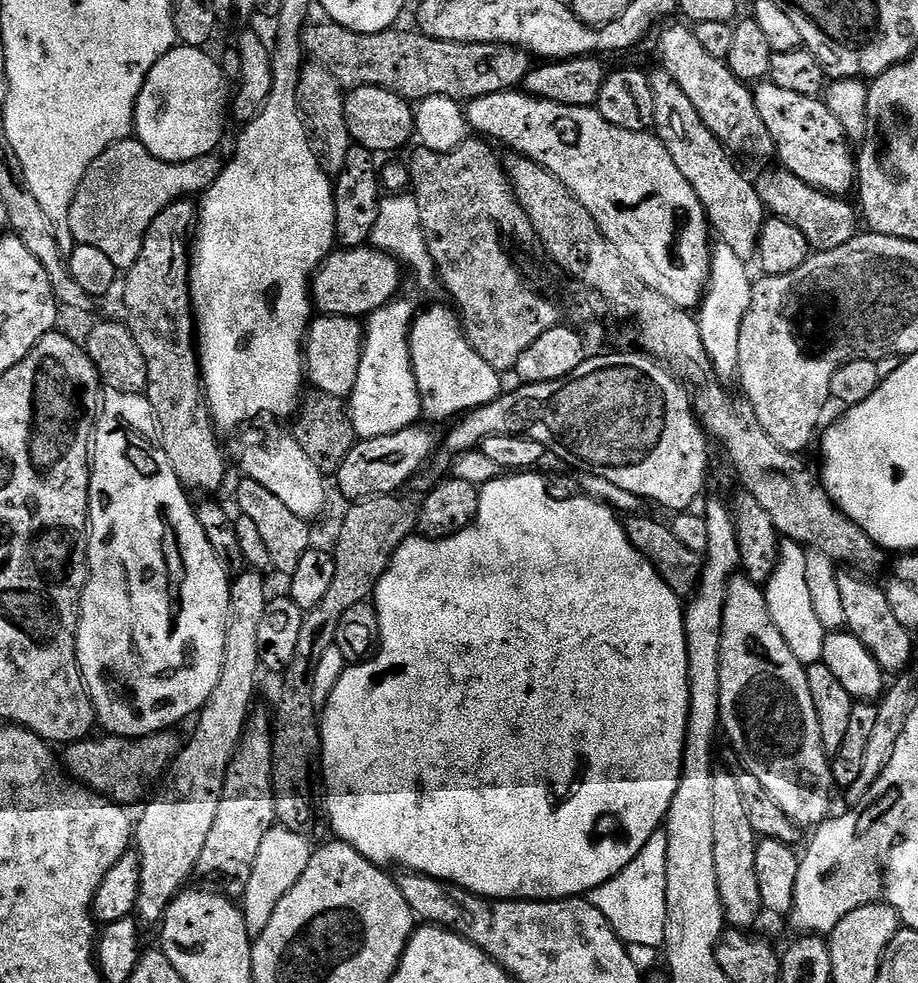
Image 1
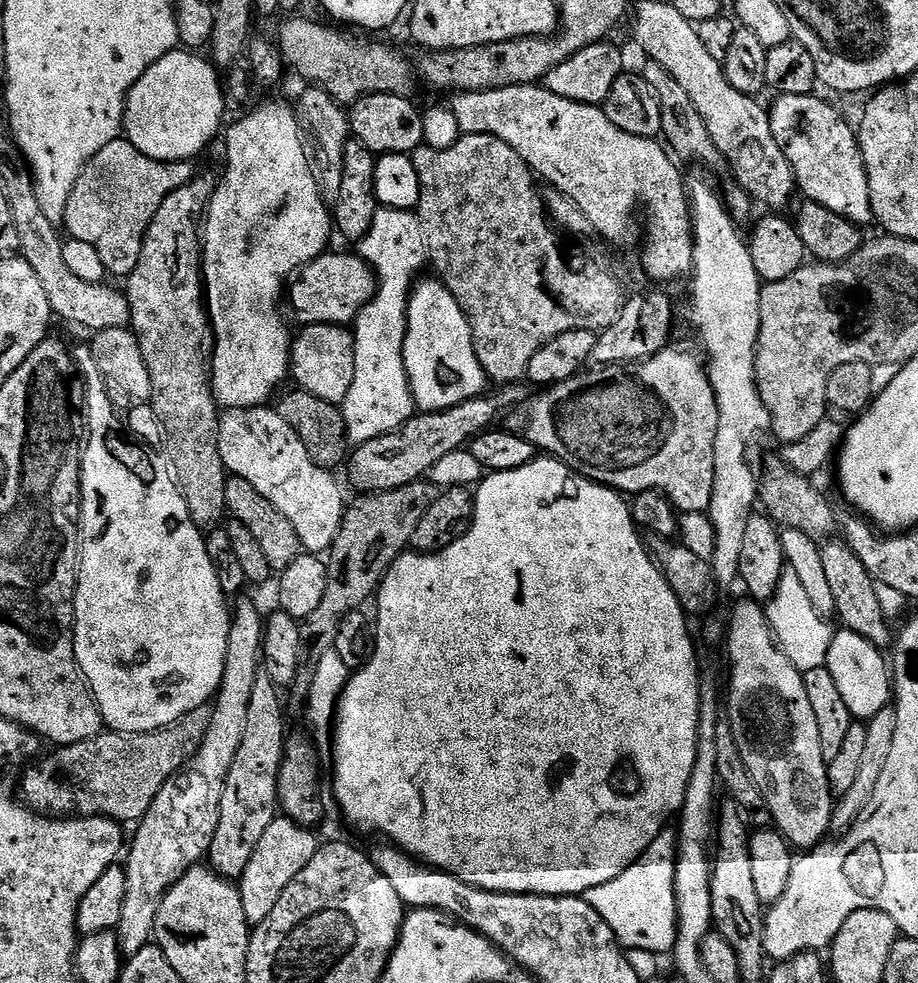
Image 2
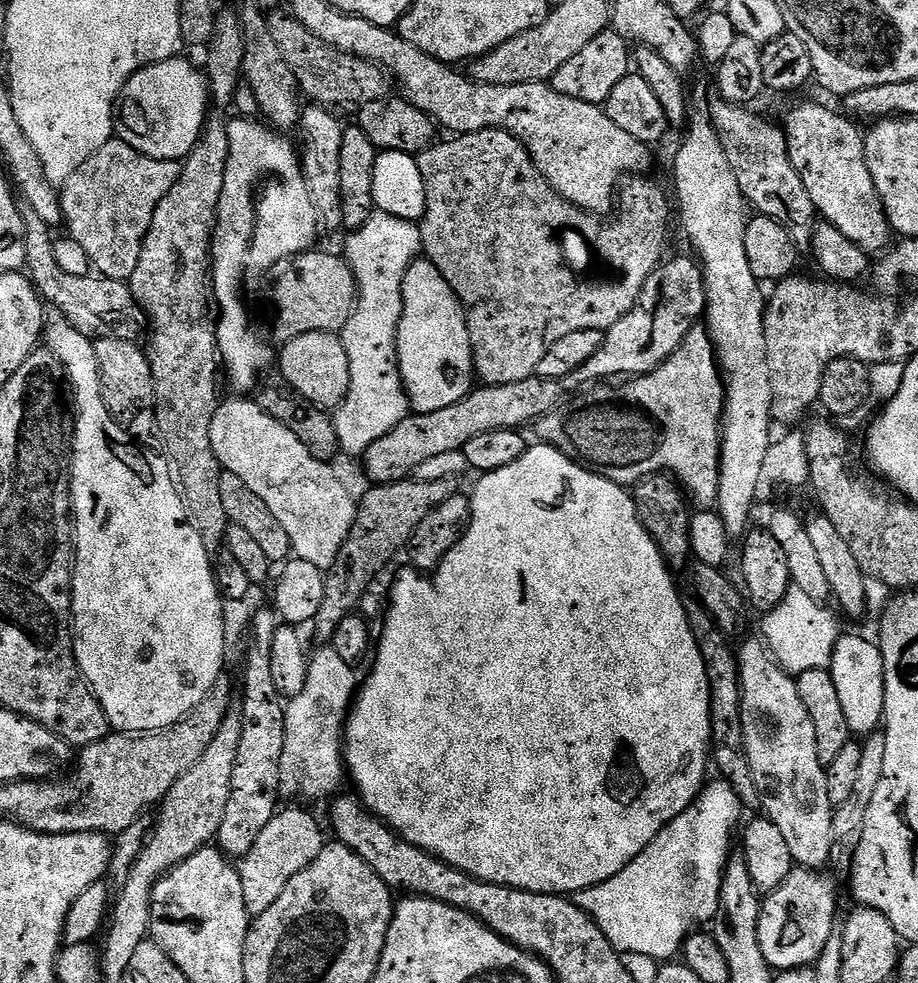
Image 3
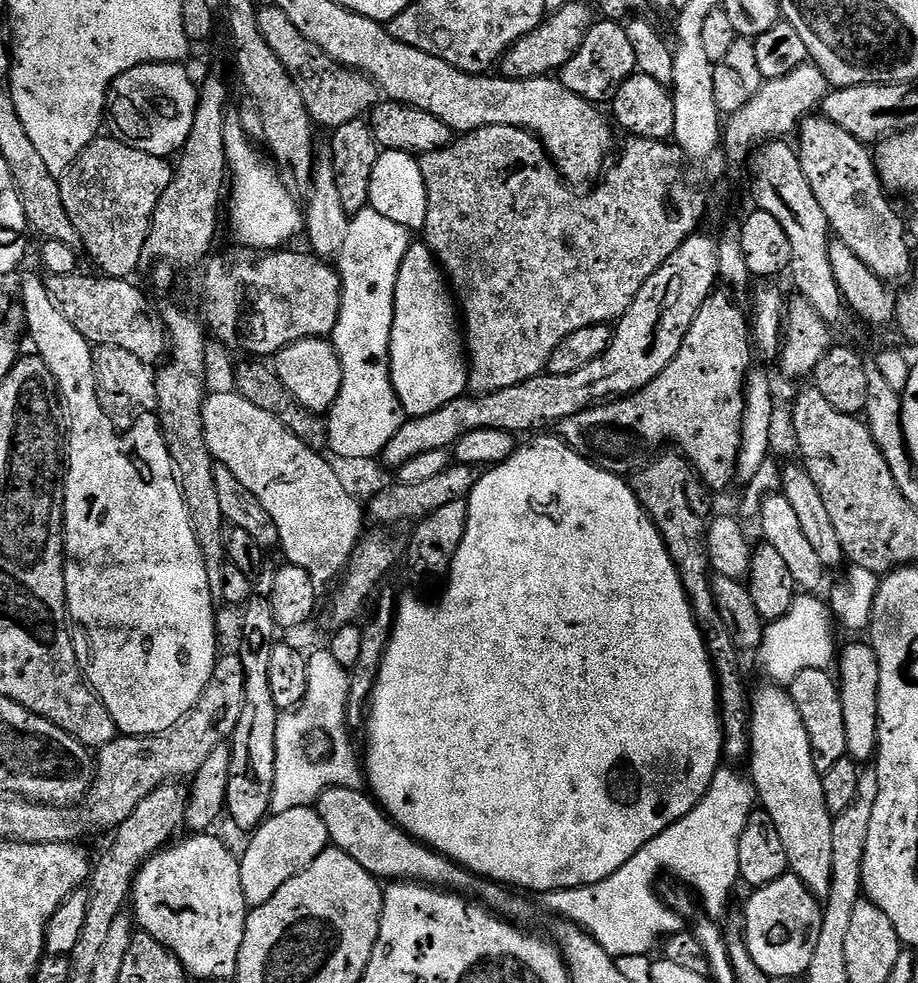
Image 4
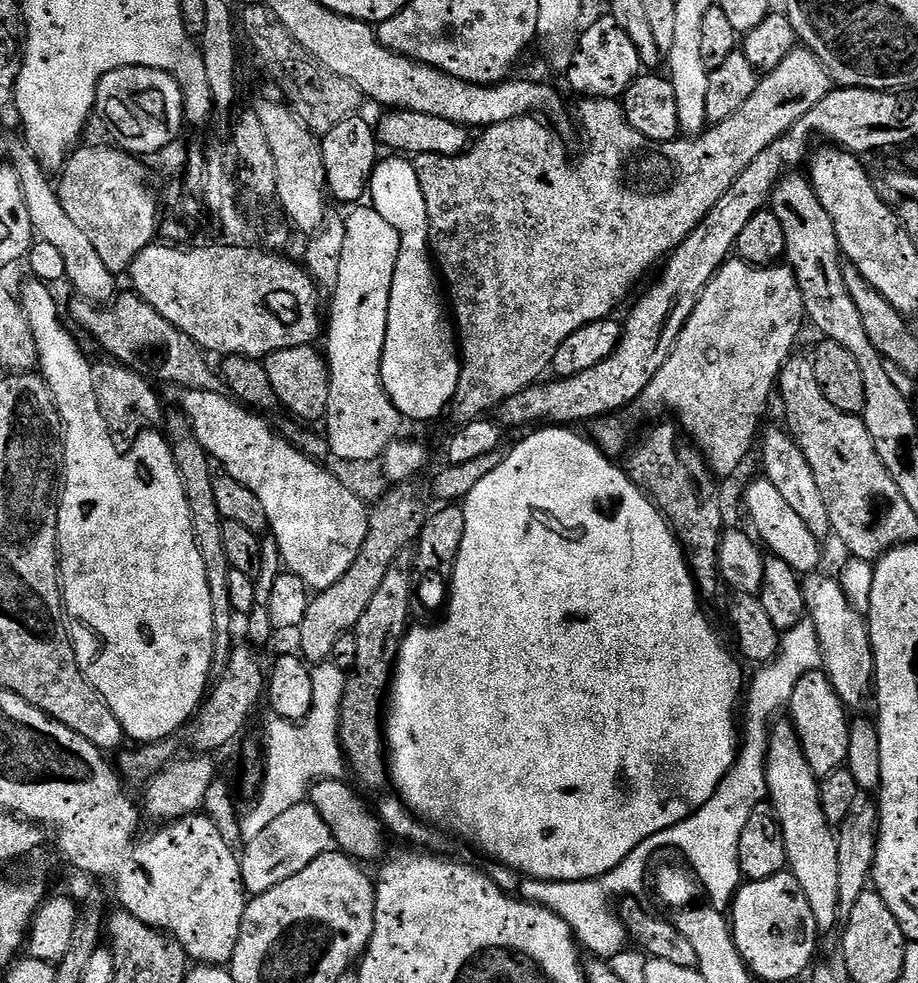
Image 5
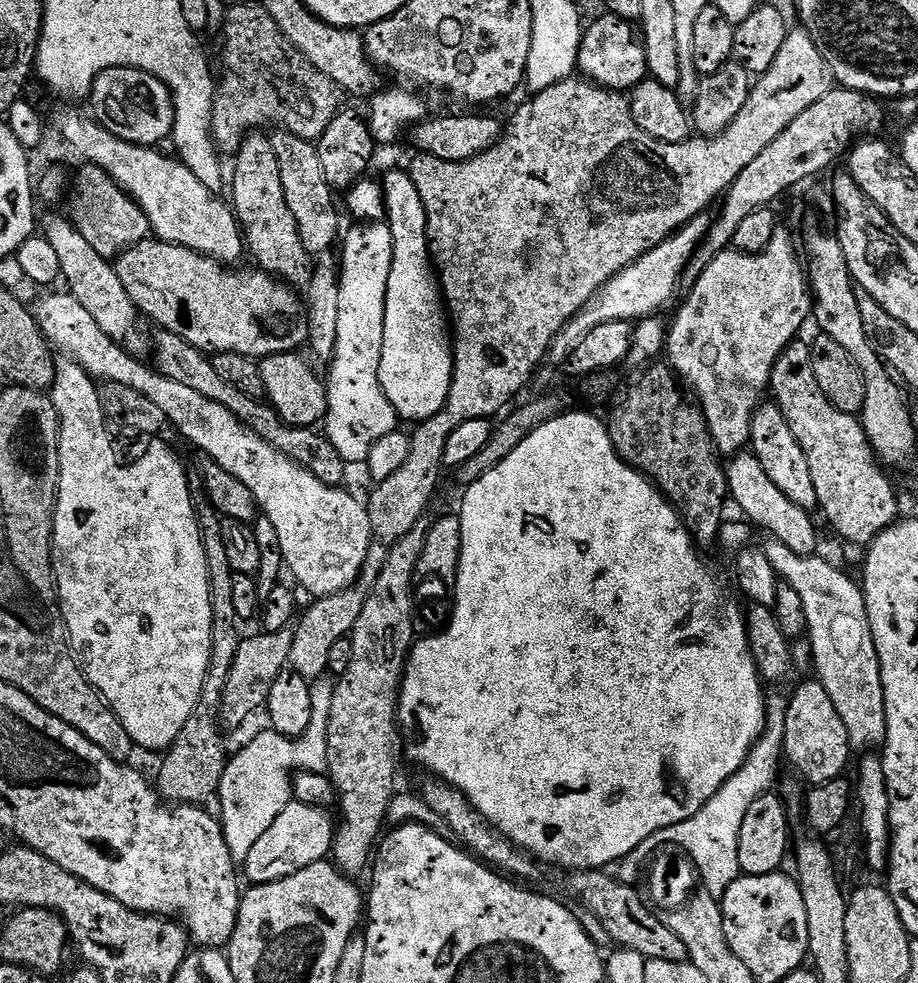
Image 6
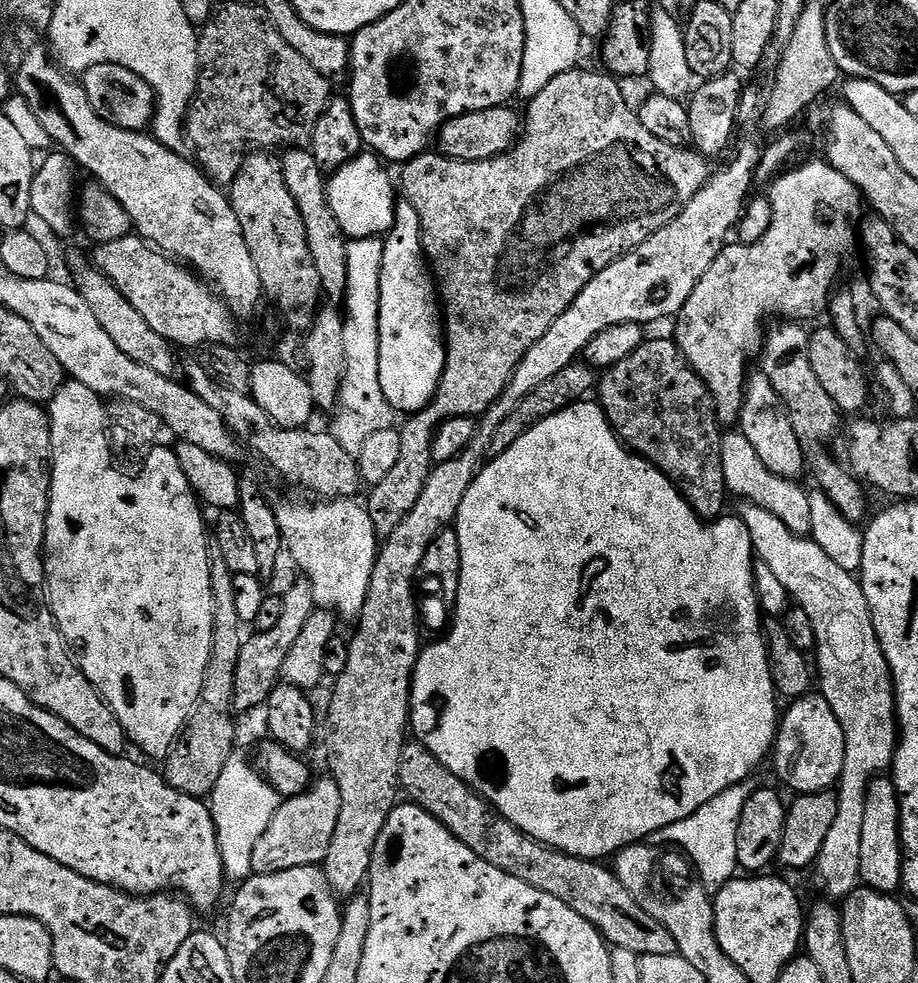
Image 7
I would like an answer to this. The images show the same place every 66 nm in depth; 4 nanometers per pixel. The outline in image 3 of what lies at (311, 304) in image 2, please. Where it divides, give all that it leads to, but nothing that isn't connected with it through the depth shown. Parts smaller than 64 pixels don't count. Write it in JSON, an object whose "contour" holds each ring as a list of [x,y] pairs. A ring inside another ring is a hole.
{"contour":[[[309,250],[299,252],[279,269],[280,277],[272,288],[272,336],[280,340],[281,345],[290,343],[294,338],[302,338],[302,334],[315,332],[343,333],[346,322],[350,322],[350,314],[356,309],[356,279],[350,270],[348,261],[343,255],[331,256],[328,252]]]}

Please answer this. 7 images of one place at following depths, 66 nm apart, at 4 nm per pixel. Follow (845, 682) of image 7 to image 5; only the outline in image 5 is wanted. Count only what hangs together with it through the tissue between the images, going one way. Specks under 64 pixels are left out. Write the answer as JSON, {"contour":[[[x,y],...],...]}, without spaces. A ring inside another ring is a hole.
{"contour":[[[808,574],[803,577],[804,598],[806,612],[810,617],[810,623],[816,631],[816,643],[818,656],[822,661],[823,671],[827,672],[838,698],[842,698],[844,707],[849,710],[860,708],[864,699],[869,699],[874,688],[874,673],[876,662],[872,659],[872,643],[868,637],[868,621],[862,615],[861,609],[853,601],[848,599],[845,585],[840,585],[832,576],[820,576],[821,574]]]}

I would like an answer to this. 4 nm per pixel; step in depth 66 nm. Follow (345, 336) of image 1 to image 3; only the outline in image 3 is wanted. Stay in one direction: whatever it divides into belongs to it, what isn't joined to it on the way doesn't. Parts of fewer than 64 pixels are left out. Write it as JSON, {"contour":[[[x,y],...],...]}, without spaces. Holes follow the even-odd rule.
{"contour":[[[335,332],[302,334],[279,349],[280,372],[295,395],[309,400],[315,408],[335,410],[350,390],[350,358],[346,358],[346,346]]]}

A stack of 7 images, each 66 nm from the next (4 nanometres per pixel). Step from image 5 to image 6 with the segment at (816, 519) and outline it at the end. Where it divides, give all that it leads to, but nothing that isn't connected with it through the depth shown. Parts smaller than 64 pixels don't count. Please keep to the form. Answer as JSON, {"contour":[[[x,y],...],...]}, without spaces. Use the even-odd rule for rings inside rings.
{"contour":[[[775,402],[761,403],[750,424],[750,452],[762,462],[762,470],[774,481],[774,486],[786,494],[796,506],[802,506],[812,514],[818,508],[818,490],[814,490],[814,477],[810,475],[810,466],[806,462],[806,454],[802,454],[802,446],[798,446],[798,438],[790,431],[790,422],[786,422],[786,414]]]}

